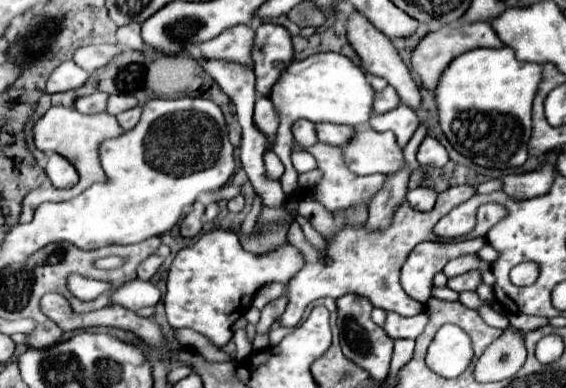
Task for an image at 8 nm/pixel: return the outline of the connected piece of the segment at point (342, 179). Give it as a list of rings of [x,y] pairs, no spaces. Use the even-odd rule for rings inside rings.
[[[293,142],[293,150],[307,150],[309,154],[315,156],[317,160],[317,168],[321,170],[321,180],[313,186],[309,192],[313,195],[313,198],[325,206],[329,212],[335,212],[335,210],[347,210],[347,208],[353,208],[353,206],[359,206],[359,204],[369,204],[371,198],[381,190],[383,182],[385,182],[385,174],[371,174],[371,176],[355,176],[347,164],[345,164],[345,158],[343,158],[343,150],[337,148],[337,146],[329,146],[329,144],[315,144],[311,148],[303,148],[299,146],[297,142]]]

